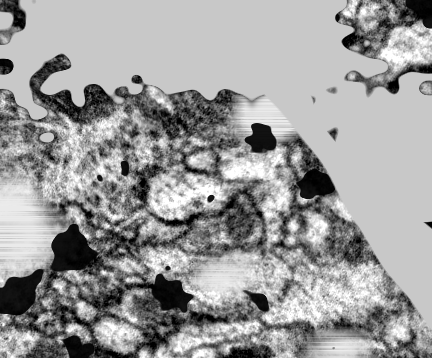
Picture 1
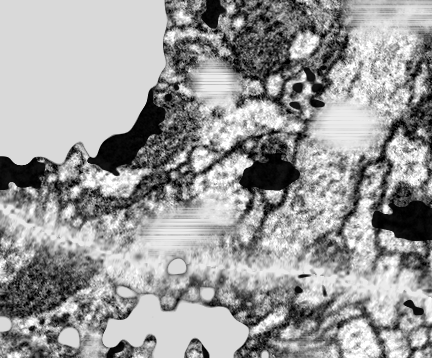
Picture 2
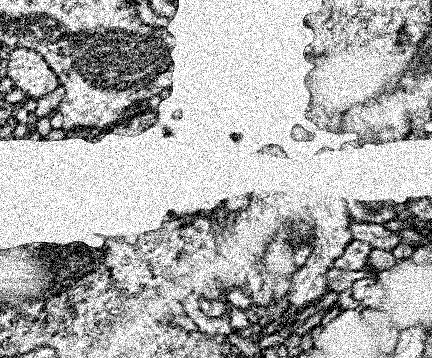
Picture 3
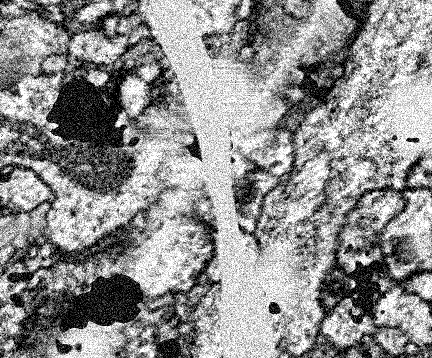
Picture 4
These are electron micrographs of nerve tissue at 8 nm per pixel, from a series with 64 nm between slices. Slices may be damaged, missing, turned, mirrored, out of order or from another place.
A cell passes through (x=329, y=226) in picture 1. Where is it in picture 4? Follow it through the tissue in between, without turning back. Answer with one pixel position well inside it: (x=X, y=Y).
(x=272, y=149)

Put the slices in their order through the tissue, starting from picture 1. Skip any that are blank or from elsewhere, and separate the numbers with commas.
1, 2, 3, 4

